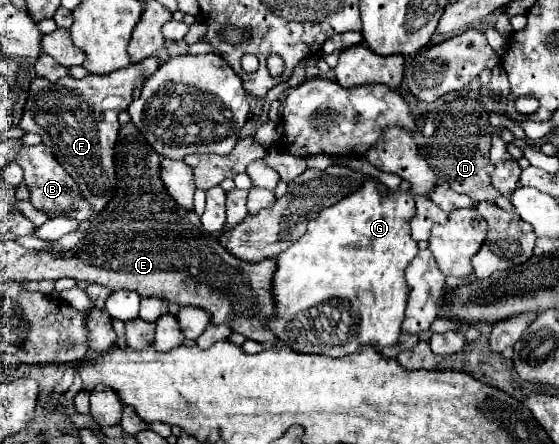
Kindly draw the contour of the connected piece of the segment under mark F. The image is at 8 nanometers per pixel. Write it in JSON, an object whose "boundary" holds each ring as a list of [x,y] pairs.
{"boundary":[[[146,58],[140,64],[132,64],[104,76],[86,76],[82,80],[66,76],[60,82],[48,82],[48,78],[40,76],[30,80],[24,114],[18,126],[26,132],[40,134],[58,164],[68,168],[68,174],[76,178],[94,212],[100,212],[106,206],[116,188],[114,144],[120,128],[118,114],[128,108],[132,102],[132,90],[140,86],[144,78],[154,74],[158,64],[160,62],[156,58]]]}

